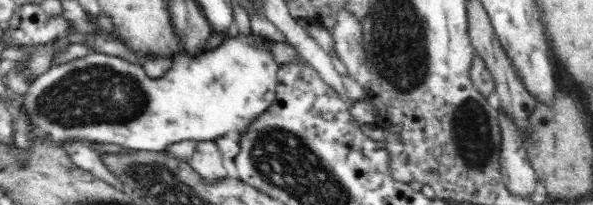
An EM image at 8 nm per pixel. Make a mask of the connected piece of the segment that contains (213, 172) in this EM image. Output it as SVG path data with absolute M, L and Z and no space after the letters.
M199 141L188 162L207 183L227 178L226 169L222 166L222 154L215 141Z

